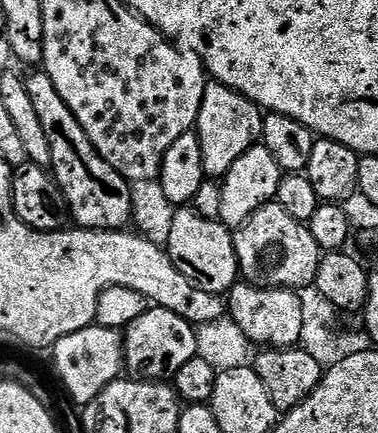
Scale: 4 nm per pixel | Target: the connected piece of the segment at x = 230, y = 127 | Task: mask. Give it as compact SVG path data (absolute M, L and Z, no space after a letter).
M218 83L204 84L201 107L193 132L199 136L201 163L204 174L208 178L222 179L233 163L248 148L256 144L257 131L262 127L264 116L264 110L254 105L249 99L245 99L245 95Z

